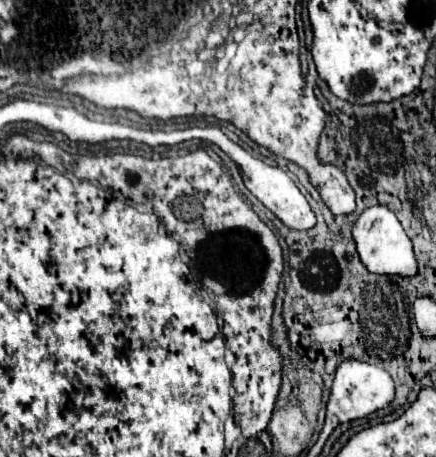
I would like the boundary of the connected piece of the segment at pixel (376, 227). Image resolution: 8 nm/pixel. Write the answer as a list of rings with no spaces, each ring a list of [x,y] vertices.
[[[386,206],[366,208],[358,216],[358,220],[356,220],[354,228],[352,228],[352,234],[354,234],[354,240],[356,240],[360,260],[370,272],[398,274],[398,276],[408,276],[408,278],[416,276],[420,272],[410,238],[406,236],[406,232],[404,232],[402,224],[398,222],[396,214],[392,210],[388,210]]]

